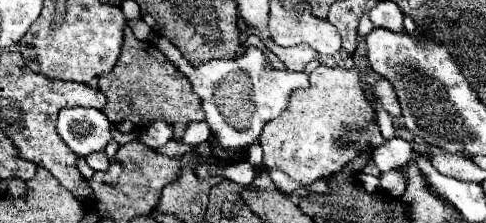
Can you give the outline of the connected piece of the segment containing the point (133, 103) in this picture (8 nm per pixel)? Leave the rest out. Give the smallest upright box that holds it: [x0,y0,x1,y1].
[99,27,205,141]

